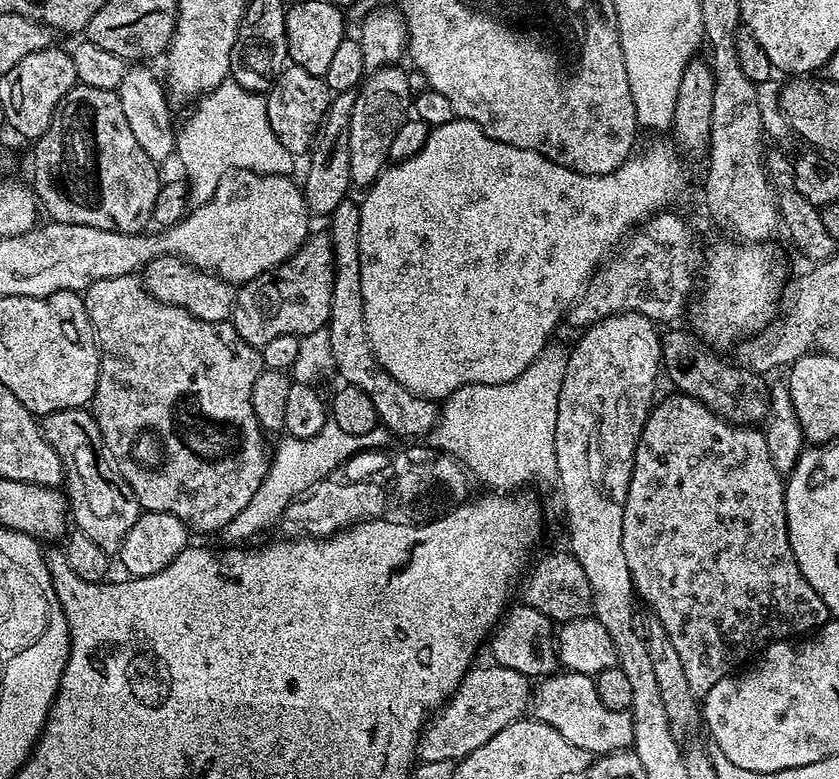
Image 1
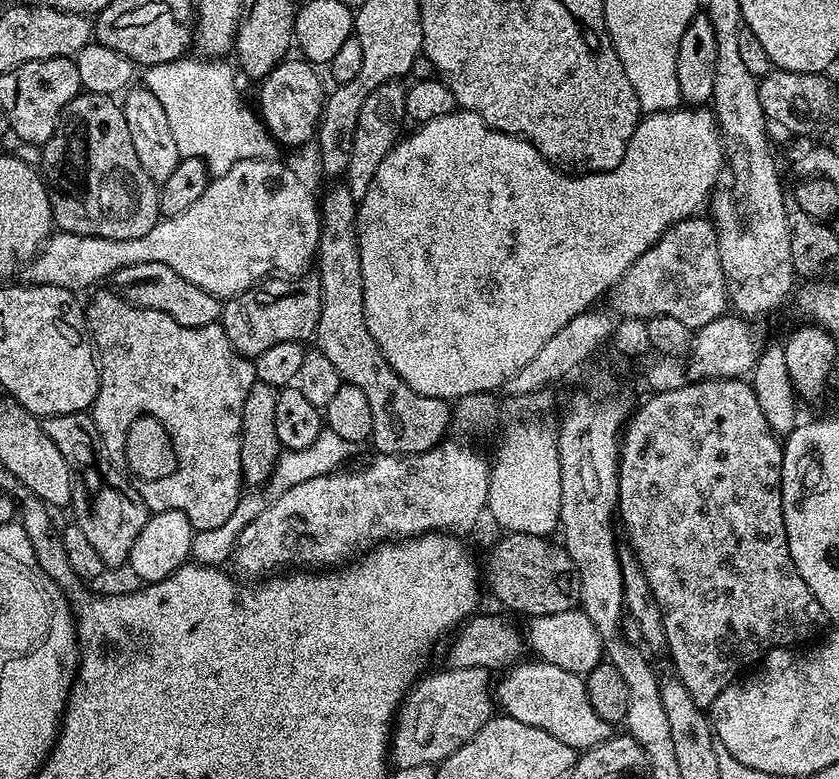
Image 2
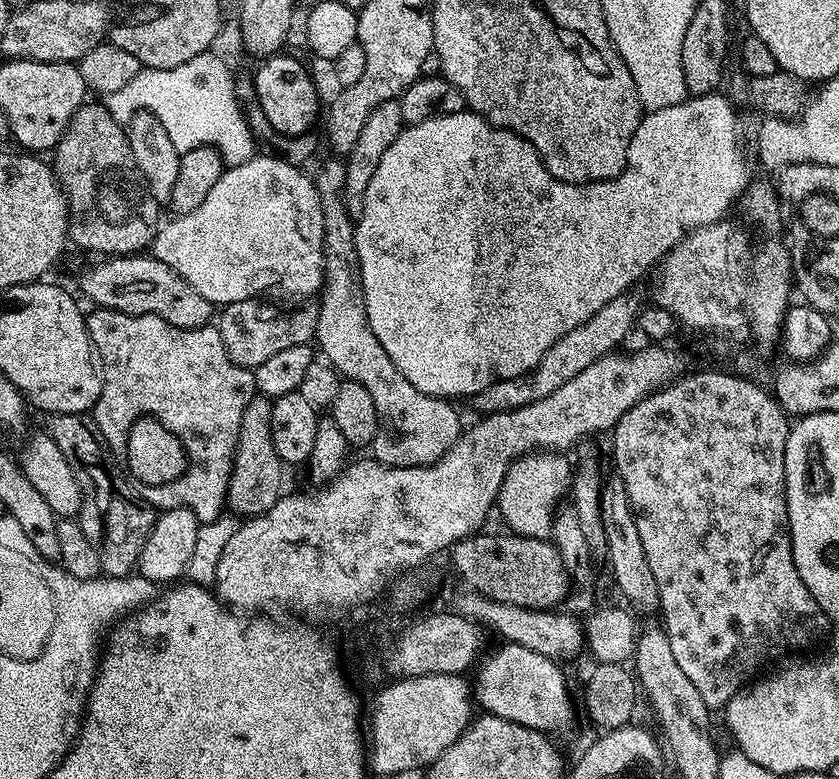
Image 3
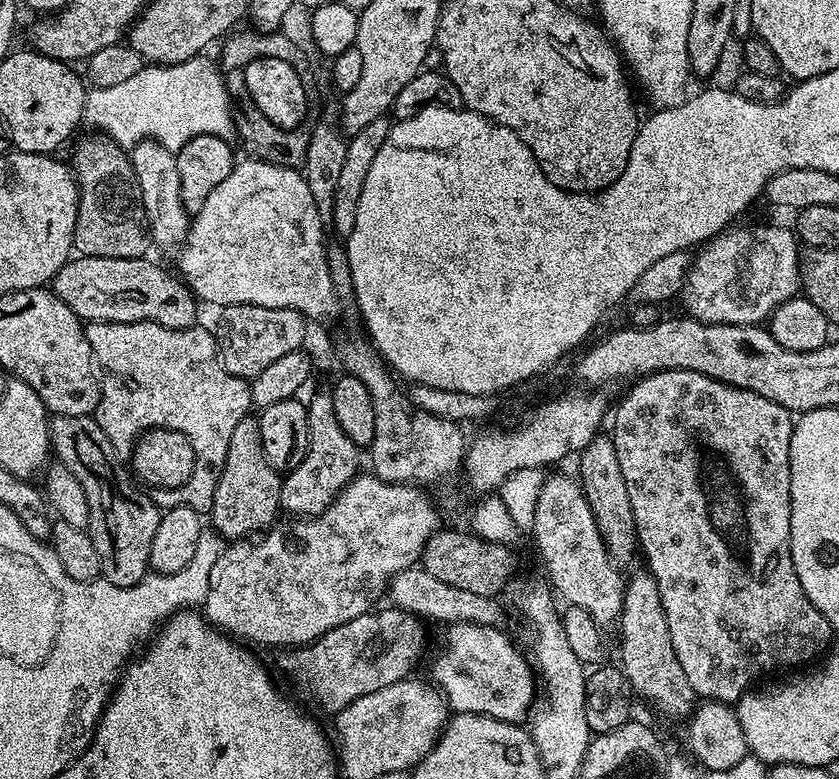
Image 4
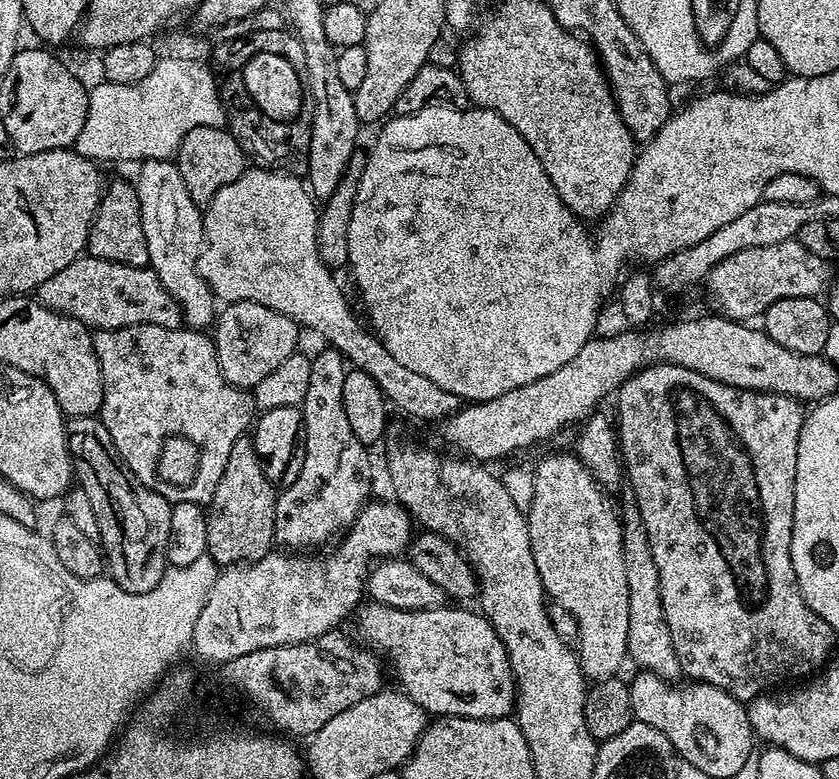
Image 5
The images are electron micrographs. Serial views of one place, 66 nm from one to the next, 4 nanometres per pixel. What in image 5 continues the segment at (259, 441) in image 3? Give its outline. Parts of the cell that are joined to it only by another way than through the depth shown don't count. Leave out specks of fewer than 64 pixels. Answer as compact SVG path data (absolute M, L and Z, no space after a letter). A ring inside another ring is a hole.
M251 435L240 436L230 450L230 462L226 462L226 470L222 470L222 479L214 490L214 498L206 505L207 555L212 557L216 565L227 566L261 560L273 551L277 495L277 485L271 484L266 474L262 474Z

